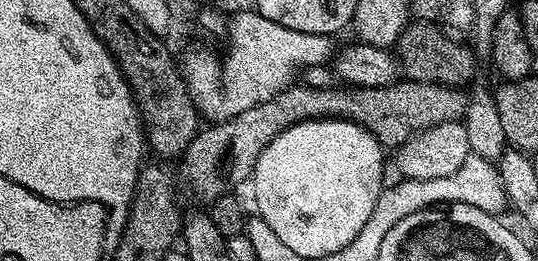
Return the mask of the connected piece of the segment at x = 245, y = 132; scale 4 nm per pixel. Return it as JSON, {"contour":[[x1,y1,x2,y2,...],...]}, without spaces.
{"contour":[[407,78,401,79,399,82,391,84,390,86,386,86,385,88,352,88,349,90,344,86,337,86,335,88,330,89,314,89,308,88,305,86,293,86,288,88,284,92,279,92,277,96,274,98,270,98,266,102,262,102,258,106,254,106,250,110,246,110,242,114,238,114,234,118,230,118,229,120,222,120,216,123,213,123,211,126,208,126,208,129,197,131,196,136,190,142,190,146,185,150,182,163,184,163,184,176,189,180,190,183,193,184,194,187,197,188,200,192,212,192,211,195,213,197,222,196,233,191,232,187,235,184,240,184,249,179,251,177,252,172,256,168,256,163,258,162,258,158,262,154,262,150,266,150,266,146,270,146,270,142,273,138,280,132,284,131,284,129,289,128,292,124,301,124,303,120,323,120,325,118,335,118,338,120,352,120,358,126,362,126,366,131,369,132,372,136,376,137,376,141,381,144,385,149,388,150,396,150,399,149,400,145,404,144,411,138,412,136,417,136,420,132,424,132,428,128,433,128,434,126,438,126,442,122,446,122,447,120,459,120,463,121,464,119,464,111,468,109,468,96,465,95,463,91,459,88,448,88,445,84,427,84,426,82,418,82,417,80,409,80]]}

